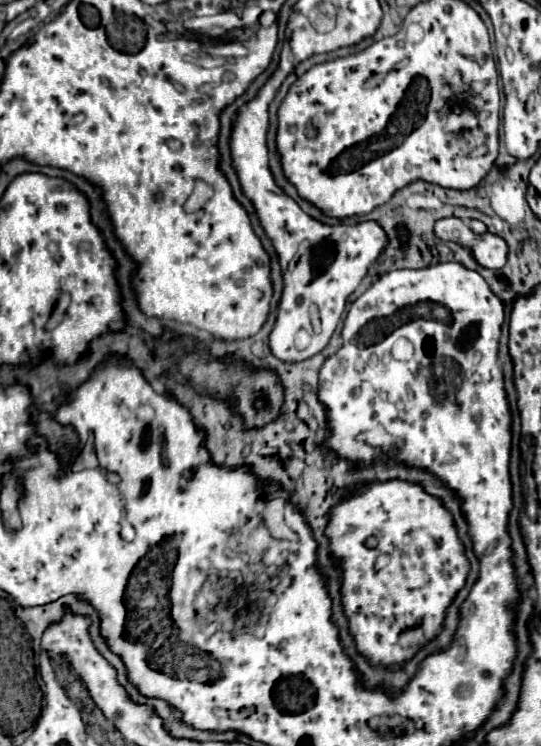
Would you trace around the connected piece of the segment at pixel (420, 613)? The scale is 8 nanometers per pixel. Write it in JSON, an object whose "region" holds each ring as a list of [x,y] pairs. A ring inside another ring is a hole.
{"region":[[[393,479],[385,483],[371,483],[363,495],[349,497],[335,505],[329,517],[329,531],[325,531],[325,535],[329,535],[331,553],[341,559],[343,607],[359,653],[373,665],[401,667],[401,663],[411,659],[421,645],[405,645],[399,635],[411,627],[423,627],[425,643],[431,641],[441,629],[447,605],[465,585],[469,573],[469,561],[457,537],[451,513],[445,511],[439,499],[427,495],[421,485]],[[367,537],[377,537],[377,547],[369,549],[365,545]]]}

